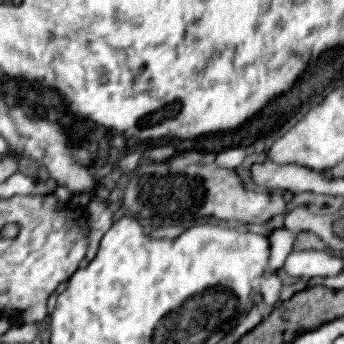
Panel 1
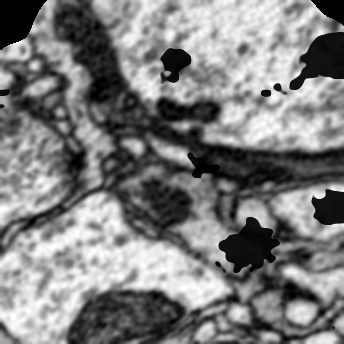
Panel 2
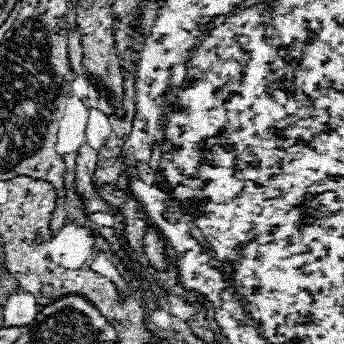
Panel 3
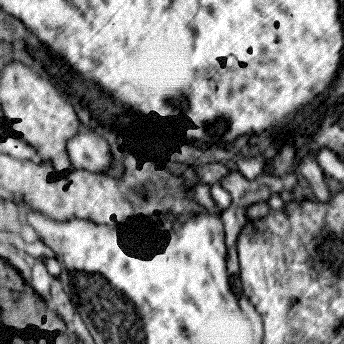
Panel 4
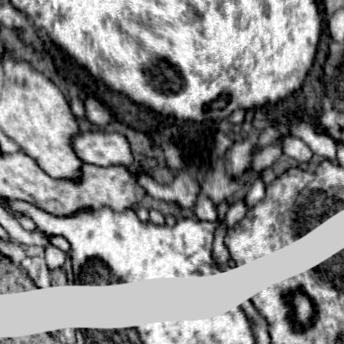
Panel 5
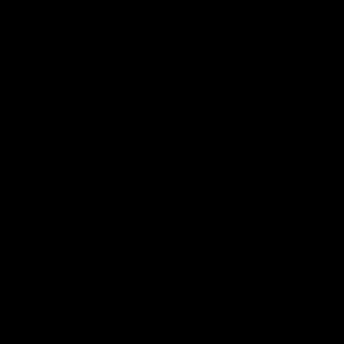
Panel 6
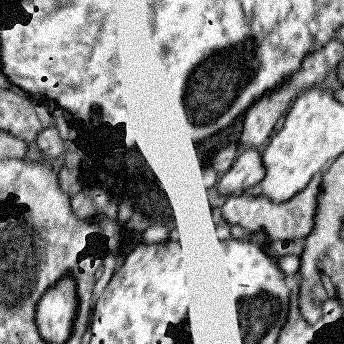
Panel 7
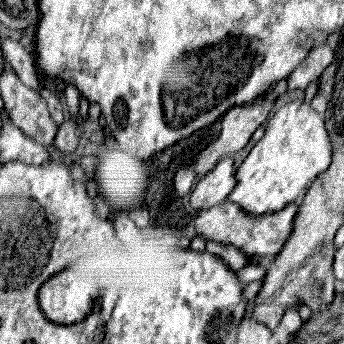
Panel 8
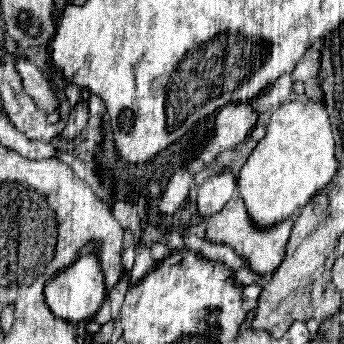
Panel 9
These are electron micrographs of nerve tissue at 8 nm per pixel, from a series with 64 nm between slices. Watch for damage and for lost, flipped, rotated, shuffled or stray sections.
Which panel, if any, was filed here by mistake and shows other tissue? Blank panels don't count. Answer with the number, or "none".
3

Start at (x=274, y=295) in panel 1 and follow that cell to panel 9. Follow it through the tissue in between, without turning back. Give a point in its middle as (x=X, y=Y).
(x=299, y=336)

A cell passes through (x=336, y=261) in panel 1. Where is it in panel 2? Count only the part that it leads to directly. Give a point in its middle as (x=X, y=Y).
(x=239, y=314)

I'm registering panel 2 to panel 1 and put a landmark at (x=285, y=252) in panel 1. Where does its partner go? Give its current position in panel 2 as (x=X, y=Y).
(x=235, y=296)

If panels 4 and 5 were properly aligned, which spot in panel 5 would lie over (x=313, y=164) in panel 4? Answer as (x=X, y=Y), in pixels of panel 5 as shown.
(x=310, y=153)

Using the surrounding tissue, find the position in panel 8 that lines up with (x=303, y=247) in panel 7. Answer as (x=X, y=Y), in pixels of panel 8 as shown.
(x=282, y=252)

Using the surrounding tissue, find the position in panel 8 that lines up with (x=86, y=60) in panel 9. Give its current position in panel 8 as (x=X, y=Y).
(x=82, y=48)

